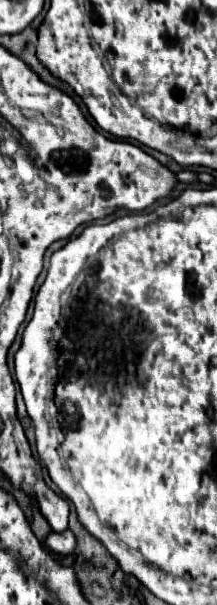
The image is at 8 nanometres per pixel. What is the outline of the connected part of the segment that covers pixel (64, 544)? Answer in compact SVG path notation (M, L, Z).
M66 530L66 532L52 532L48 538L46 538L46 546L52 550L52 552L56 552L56 554L60 554L60 556L68 556L68 554L72 554L72 550L76 548L76 538L74 538L74 534L70 532L70 530Z

